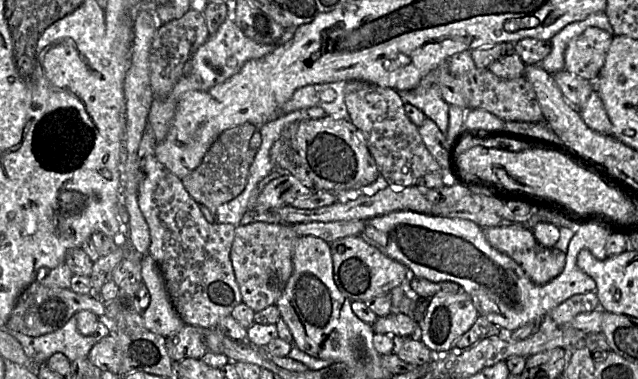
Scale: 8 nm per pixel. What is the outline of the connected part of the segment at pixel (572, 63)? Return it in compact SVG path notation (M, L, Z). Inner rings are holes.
M592 28L573 40L565 50L564 70L595 82L610 50L614 36Z

